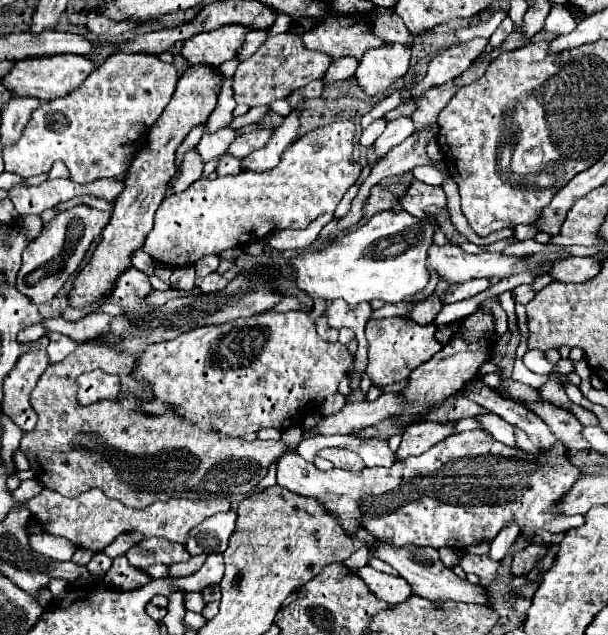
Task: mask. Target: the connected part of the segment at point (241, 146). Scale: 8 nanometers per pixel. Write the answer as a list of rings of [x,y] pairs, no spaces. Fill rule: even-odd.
[[[270,127],[258,129],[258,131],[254,131],[254,133],[246,133],[246,135],[238,137],[238,139],[230,145],[228,153],[234,155],[234,157],[244,159],[244,157],[250,155],[252,151],[266,147],[266,143],[272,139],[272,135],[274,135],[274,129],[270,129]]]

